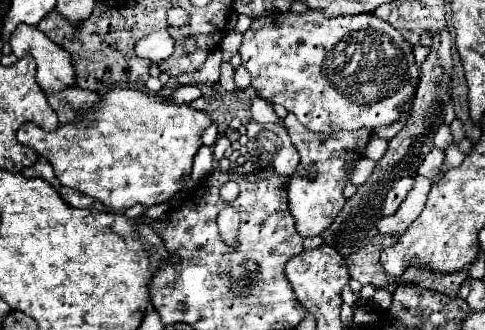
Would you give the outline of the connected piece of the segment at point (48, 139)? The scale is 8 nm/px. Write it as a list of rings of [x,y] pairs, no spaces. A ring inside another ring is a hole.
[[[113,88],[107,92],[93,108],[93,112],[95,114],[87,114],[81,124],[63,124],[57,132],[45,132],[27,122],[19,128],[17,140],[49,160],[61,186],[75,188],[113,210],[127,210],[135,204],[149,208],[171,200],[183,188],[185,178],[191,174],[193,158],[203,146],[201,134],[211,126],[207,112],[199,112],[189,106],[175,106],[161,96],[149,96],[139,90],[123,88]]]

